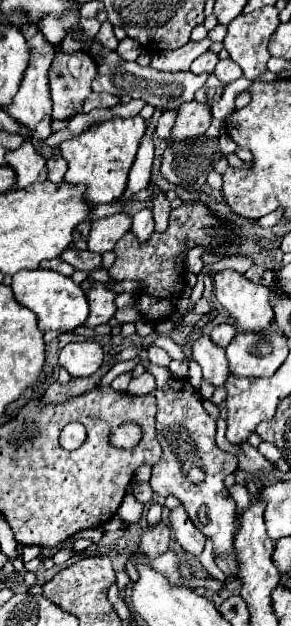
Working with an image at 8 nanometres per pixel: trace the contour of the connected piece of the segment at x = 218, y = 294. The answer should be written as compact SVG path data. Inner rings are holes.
M224 269L214 275L214 297L244 331L260 331L270 325L274 311L268 301L270 289L250 283L242 273Z

